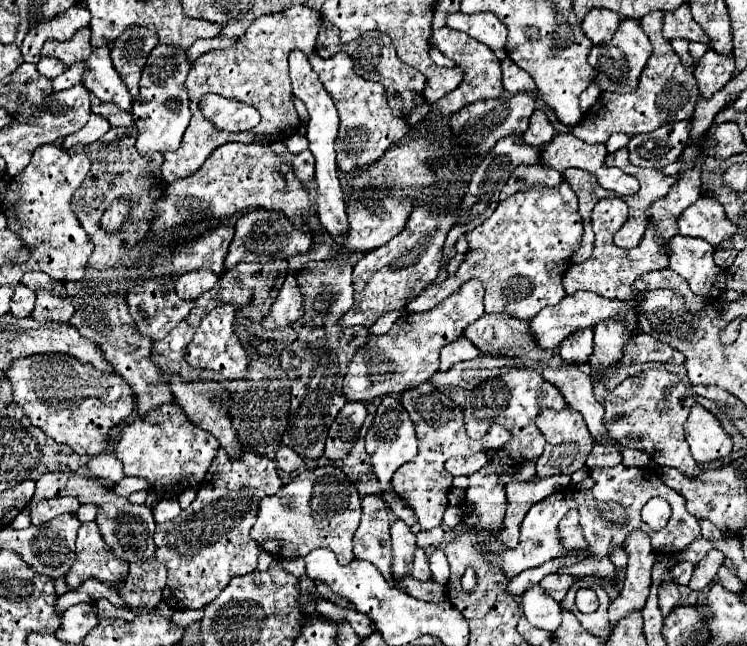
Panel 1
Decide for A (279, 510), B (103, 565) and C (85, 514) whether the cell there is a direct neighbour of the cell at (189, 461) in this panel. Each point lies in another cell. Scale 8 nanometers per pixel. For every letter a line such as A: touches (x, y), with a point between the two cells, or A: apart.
A: apart
B: apart
C: apart

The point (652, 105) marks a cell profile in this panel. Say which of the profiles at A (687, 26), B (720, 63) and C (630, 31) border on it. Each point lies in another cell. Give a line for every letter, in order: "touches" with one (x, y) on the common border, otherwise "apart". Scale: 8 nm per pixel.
A: touches (661, 29)
B: touches (696, 82)
C: touches (644, 65)

